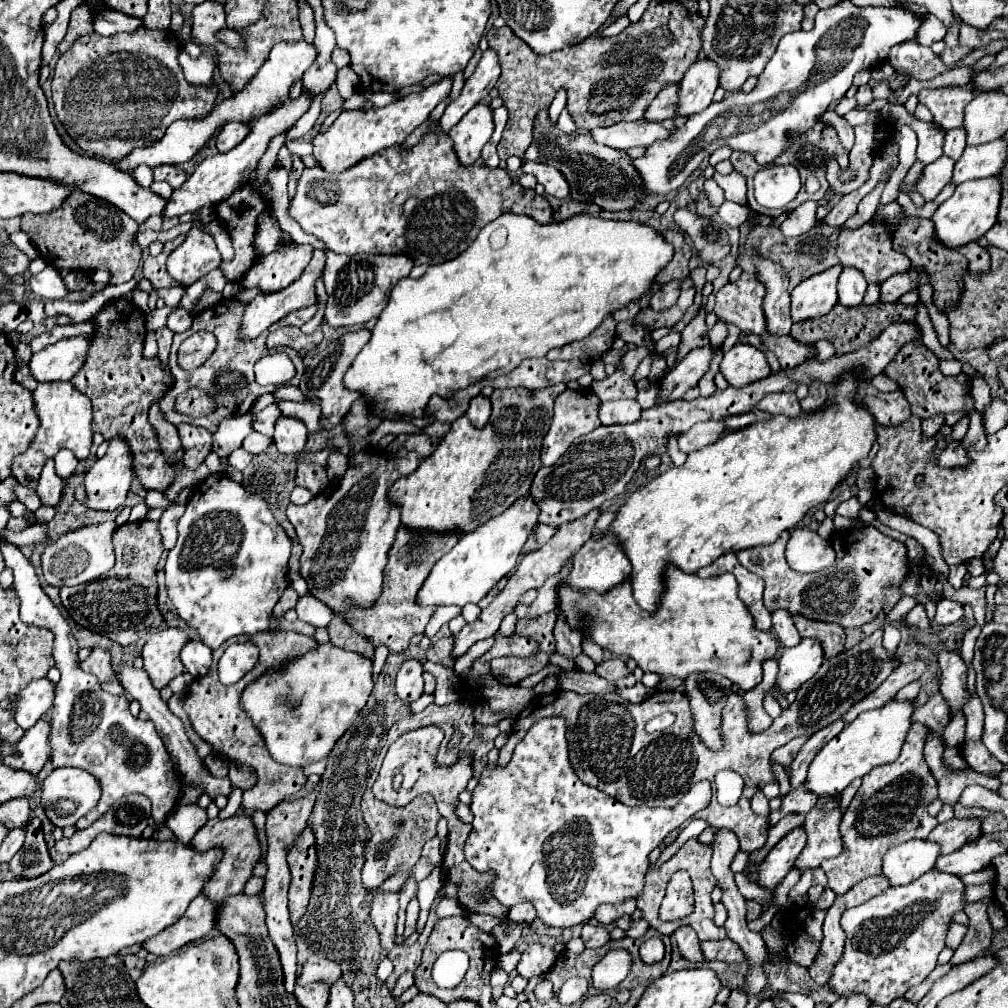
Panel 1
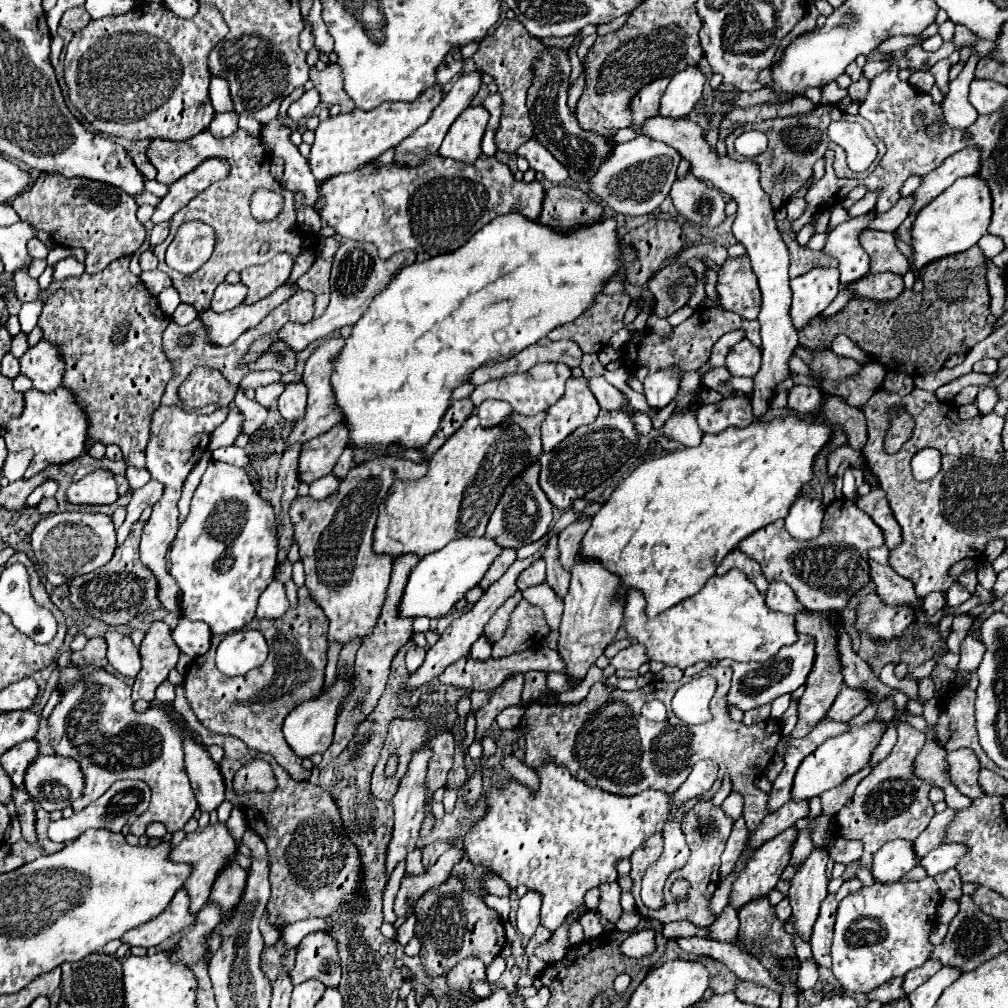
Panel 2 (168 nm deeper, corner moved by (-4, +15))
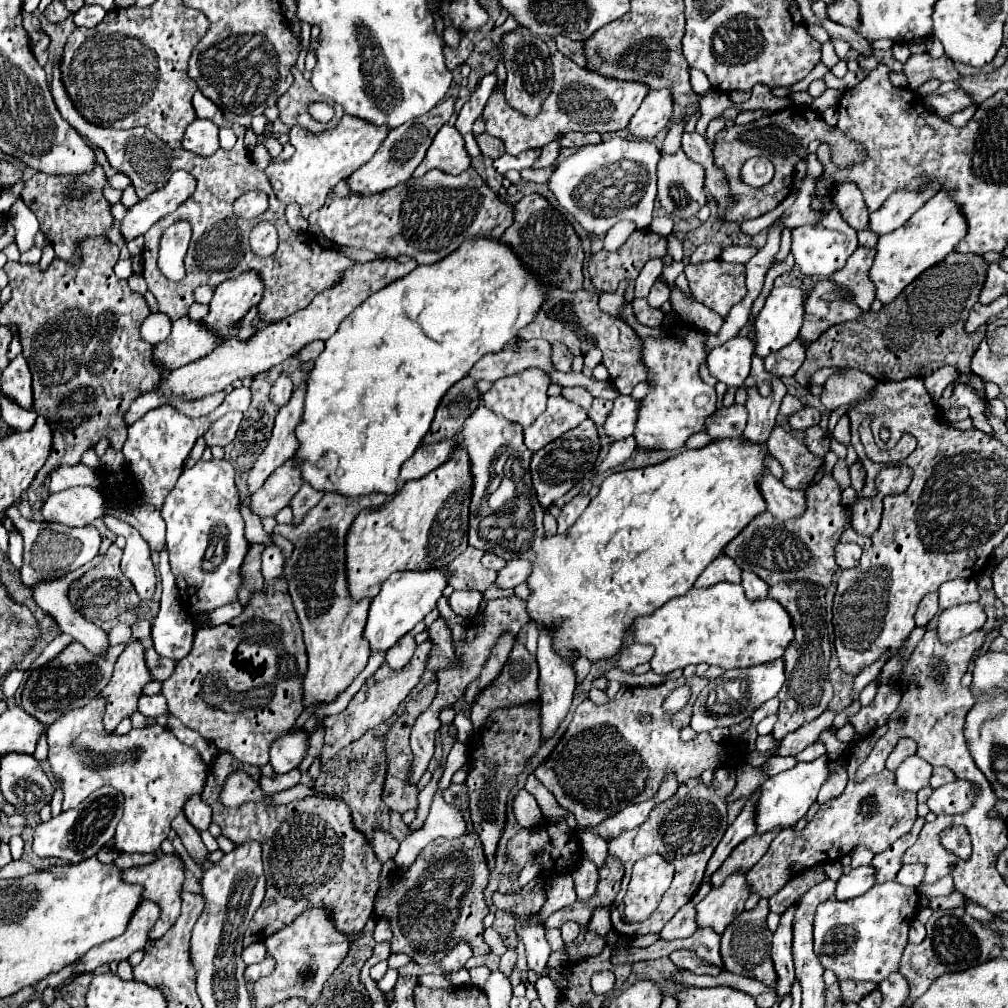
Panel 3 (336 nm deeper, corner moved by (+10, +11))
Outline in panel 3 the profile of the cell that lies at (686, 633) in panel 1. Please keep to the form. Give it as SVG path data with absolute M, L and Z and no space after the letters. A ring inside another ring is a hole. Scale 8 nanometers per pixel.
M718 583L710 589L690 589L686 595L678 597L676 601L668 601L658 611L646 617L638 617L634 621L636 629L636 641L644 645L654 645L656 653L650 661L650 667L654 673L666 675L674 669L684 669L686 665L716 665L720 669L734 669L734 667L754 667L762 663L772 663L780 659L786 651L786 645L794 639L794 627L790 621L790 615L778 601L772 597L750 601L744 595L742 585L734 583Z

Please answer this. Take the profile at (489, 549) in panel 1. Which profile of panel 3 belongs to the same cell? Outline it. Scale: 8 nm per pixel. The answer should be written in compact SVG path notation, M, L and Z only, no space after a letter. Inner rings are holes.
M444 569L430 571L400 571L392 573L384 583L380 593L372 599L368 621L364 629L364 639L372 651L388 651L396 641L406 635L416 623L420 623L434 607L442 595L442 589L448 585Z

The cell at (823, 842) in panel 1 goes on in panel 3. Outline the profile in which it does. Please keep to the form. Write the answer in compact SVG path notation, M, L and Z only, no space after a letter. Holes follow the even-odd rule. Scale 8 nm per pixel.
M790 907L786 913L780 917L778 931L774 933L772 939L772 961L776 969L776 993L778 999L784 995L790 995L792 983L794 983L794 961L792 961L792 917L794 909Z

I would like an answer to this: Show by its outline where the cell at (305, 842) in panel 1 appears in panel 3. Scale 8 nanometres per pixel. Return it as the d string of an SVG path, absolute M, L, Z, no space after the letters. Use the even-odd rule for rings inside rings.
M220 751L212 763L202 801L214 811L214 823L220 825L222 835L234 843L254 839L262 843L266 897L244 933L244 947L264 941L266 937L292 923L304 909L328 907L334 923L342 933L356 937L362 933L372 915L374 897L380 887L382 863L372 851L370 843L358 829L354 829L350 807L342 799L300 799L290 805L242 803L240 807L224 807L218 799L220 789L230 773L244 771L250 777L260 777L260 769L236 761L230 753Z

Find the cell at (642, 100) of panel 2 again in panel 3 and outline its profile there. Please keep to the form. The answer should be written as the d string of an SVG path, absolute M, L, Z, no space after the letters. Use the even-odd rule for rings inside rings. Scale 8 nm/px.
M554 51L550 59L554 69L554 85L550 97L546 97L546 101L542 103L542 109L536 119L528 119L526 115L512 109L506 103L500 85L494 89L490 101L484 107L486 133L502 139L506 145L506 153L510 155L518 155L528 149L540 149L546 143L570 131L578 133L596 131L600 135L620 131L628 125L630 117L638 111L642 99L648 95L648 85L634 81L614 81L610 77L602 77L600 73L586 71L568 57L564 57L560 51Z

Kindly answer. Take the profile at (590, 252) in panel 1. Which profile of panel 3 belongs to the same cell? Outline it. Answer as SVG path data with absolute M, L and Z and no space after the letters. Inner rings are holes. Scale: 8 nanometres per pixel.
M478 237L474 241L462 243L462 247L456 249L454 253L450 253L444 261L438 261L434 265L420 265L410 275L406 275L402 281L396 281L396 283L388 285L386 289L380 289L378 293L374 293L370 299L366 299L358 309L354 309L342 321L338 331L326 341L326 349L320 353L320 357L314 361L312 371L308 373L304 413L302 413L300 425L296 427L296 439L298 439L300 447L294 453L294 465L300 467L302 481L312 485L316 491L324 491L324 493L334 491L334 493L342 493L344 497L358 497L358 495L368 495L368 493L394 495L394 491L398 489L398 483L400 483L400 477L398 477L400 467L408 457L412 457L412 453L422 443L424 435L428 433L430 423L434 419L434 413L436 413L436 407L438 407L442 395L456 381L466 377L476 361L480 361L486 353L502 351L502 347L510 339L514 339L518 335L518 331L522 327L526 327L536 317L538 309L544 303L546 289L548 287L540 281L538 275L534 275L528 269L524 269L524 265L518 261L518 257L514 257L514 253L508 249L508 245L502 245L496 239L488 241L488 237ZM330 453L336 455L336 461L338 461L336 465L328 465L326 455L330 455Z

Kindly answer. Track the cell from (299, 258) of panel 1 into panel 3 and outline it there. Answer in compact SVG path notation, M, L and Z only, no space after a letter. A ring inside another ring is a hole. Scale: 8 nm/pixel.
M248 271L236 279L224 281L216 287L210 301L210 311L206 317L202 317L202 323L226 339L232 327L236 327L250 307L260 303L262 293L264 283L256 271Z

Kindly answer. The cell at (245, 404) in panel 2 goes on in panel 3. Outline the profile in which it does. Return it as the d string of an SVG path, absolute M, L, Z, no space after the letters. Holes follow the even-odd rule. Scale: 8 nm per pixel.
M230 411L226 413L224 417L220 417L204 435L206 439L206 445L208 447L224 447L228 445L234 437L236 437L236 431L238 431L238 425L242 421L242 413L240 411Z

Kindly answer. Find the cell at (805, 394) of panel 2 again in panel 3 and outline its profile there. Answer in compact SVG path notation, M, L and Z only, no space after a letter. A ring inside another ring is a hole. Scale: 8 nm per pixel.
M804 407L804 409L798 411L796 415L792 415L792 417L788 419L788 423L790 423L792 429L802 429L802 431L804 431L804 429L820 423L820 413L818 413L818 409L814 409L814 407Z

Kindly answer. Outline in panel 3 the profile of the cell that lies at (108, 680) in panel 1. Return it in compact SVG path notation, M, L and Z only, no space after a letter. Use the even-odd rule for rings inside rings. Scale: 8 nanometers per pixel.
M72 641L60 655L48 661L42 669L38 667L30 673L22 689L22 709L38 721L42 721L44 725L52 725L58 717L62 717L62 713L88 705L90 699L94 699L104 689L112 675L114 661L116 655L98 657L78 641Z

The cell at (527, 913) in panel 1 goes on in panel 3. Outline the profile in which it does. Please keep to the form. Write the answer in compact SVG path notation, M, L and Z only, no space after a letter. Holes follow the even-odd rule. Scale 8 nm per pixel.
M508 951L508 953L504 953L504 955L500 957L498 969L500 969L506 977L510 977L512 971L514 971L514 965L516 965L516 951Z

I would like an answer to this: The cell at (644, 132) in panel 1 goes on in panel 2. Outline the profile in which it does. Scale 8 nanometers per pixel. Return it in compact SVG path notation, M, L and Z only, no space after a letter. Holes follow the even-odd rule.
M652 117L644 121L642 133L664 141L672 145L674 149L680 149L680 155L690 163L692 175L698 179L708 179L714 187L720 191L728 193L736 203L738 203L738 213L736 221L732 225L732 233L746 247L746 253L752 261L752 269L758 277L760 291L762 291L762 311L758 315L760 321L760 335L762 335L762 367L754 377L754 395L752 395L752 411L754 415L762 415L768 409L768 399L774 395L774 385L784 381L790 375L788 369L788 359L798 345L798 335L796 329L792 329L792 317L788 317L788 309L792 303L792 291L790 291L790 277L788 277L788 267L790 267L790 253L786 243L780 237L776 219L774 219L774 209L770 205L770 197L762 191L758 183L758 165L752 161L734 161L730 157L716 157L716 151L712 151L702 135L702 129L690 121L690 119L680 119L672 121L668 117Z

